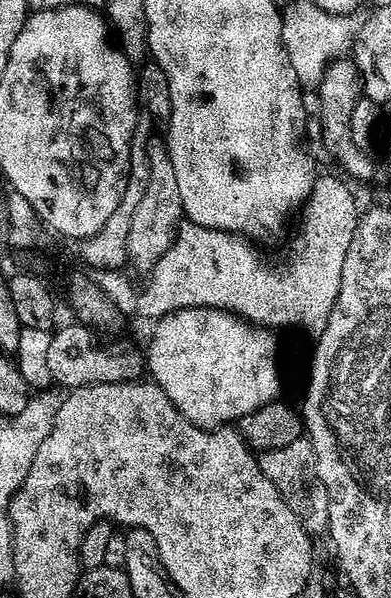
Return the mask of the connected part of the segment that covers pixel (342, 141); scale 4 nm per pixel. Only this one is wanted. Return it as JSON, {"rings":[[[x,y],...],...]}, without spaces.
{"rings":[[[341,58],[330,64],[322,80],[320,94],[322,97],[319,98],[318,104],[322,107],[322,144],[326,147],[327,154],[347,172],[345,175],[351,181],[372,179],[373,162],[366,157],[367,153],[360,146],[356,146],[356,142],[352,142],[352,110],[356,110],[356,102],[364,96],[362,76],[353,59]]]}

